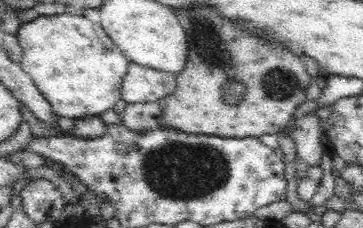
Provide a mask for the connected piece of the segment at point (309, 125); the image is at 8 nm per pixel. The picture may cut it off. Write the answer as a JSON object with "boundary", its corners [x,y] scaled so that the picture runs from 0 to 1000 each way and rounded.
{"boundary":[[[865,500],[818,513],[793,553],[793,570],[810,618],[818,702],[848,728],[882,724],[890,680],[882,596],[893,575],[876,518]]]}

